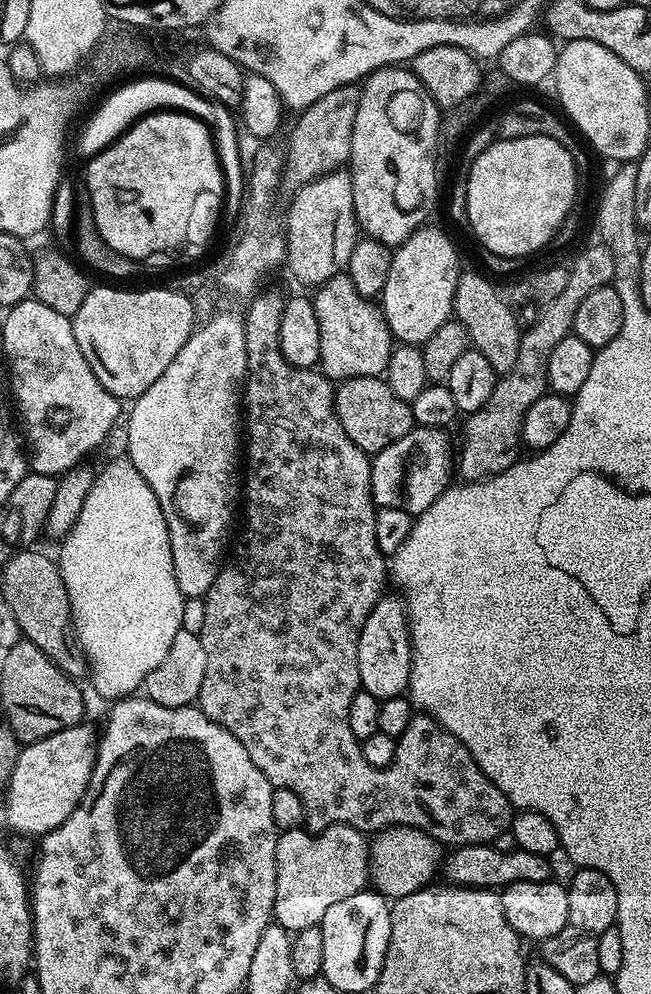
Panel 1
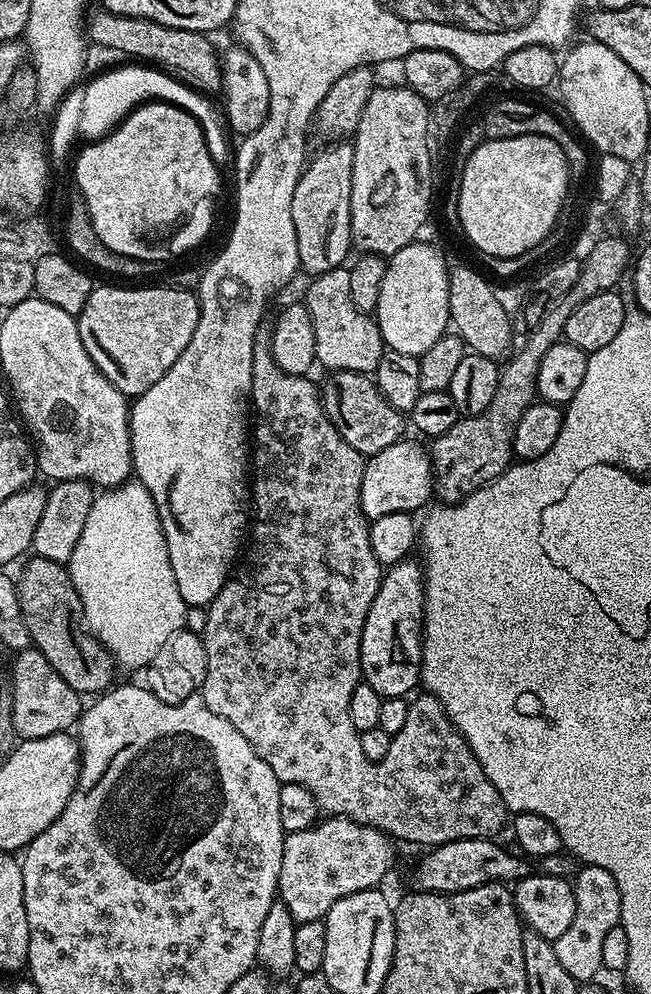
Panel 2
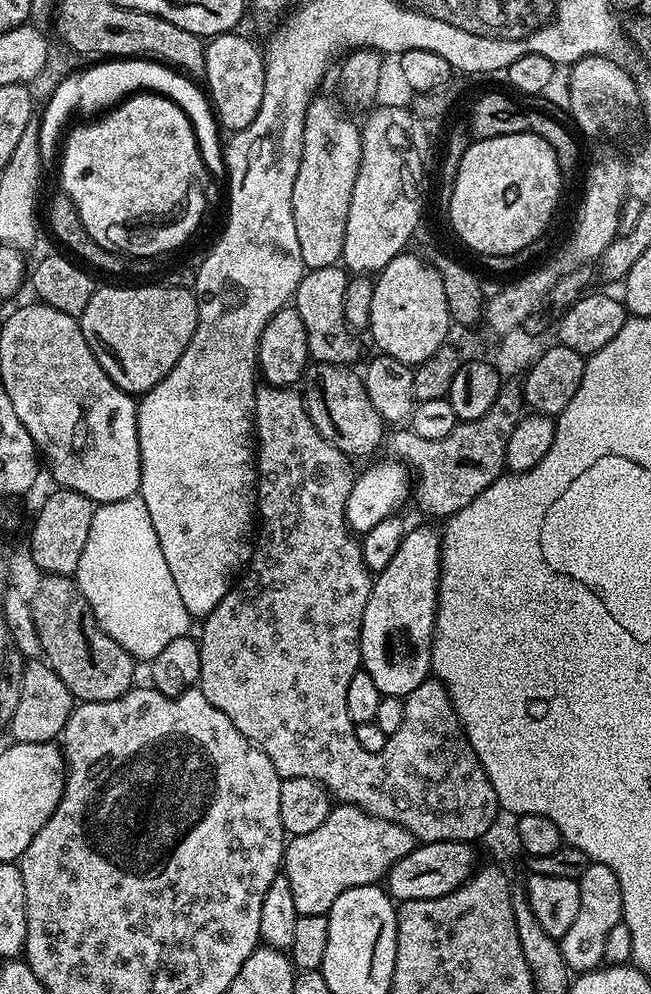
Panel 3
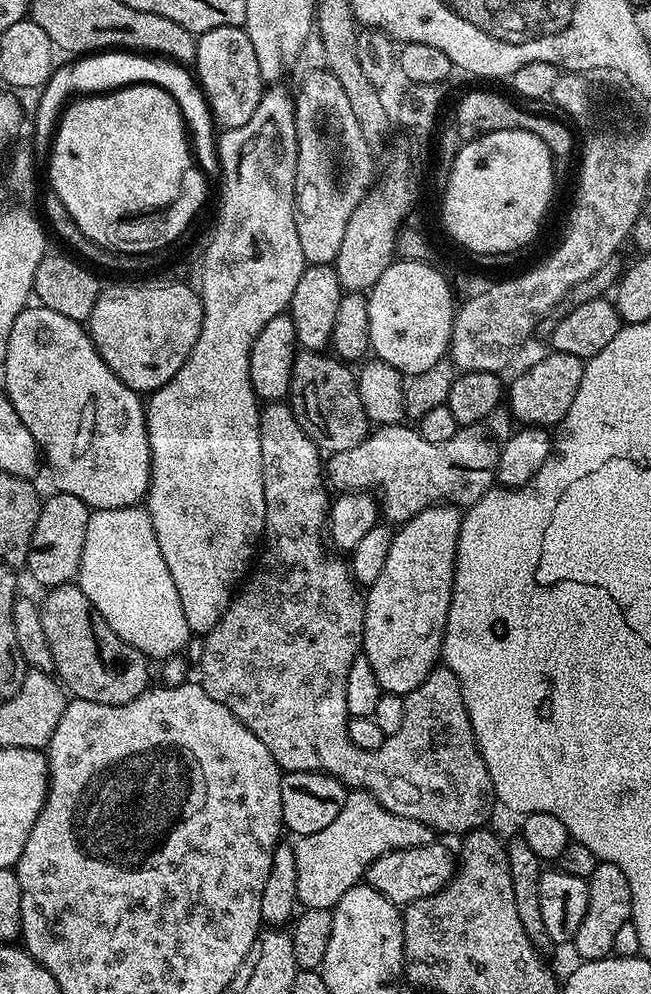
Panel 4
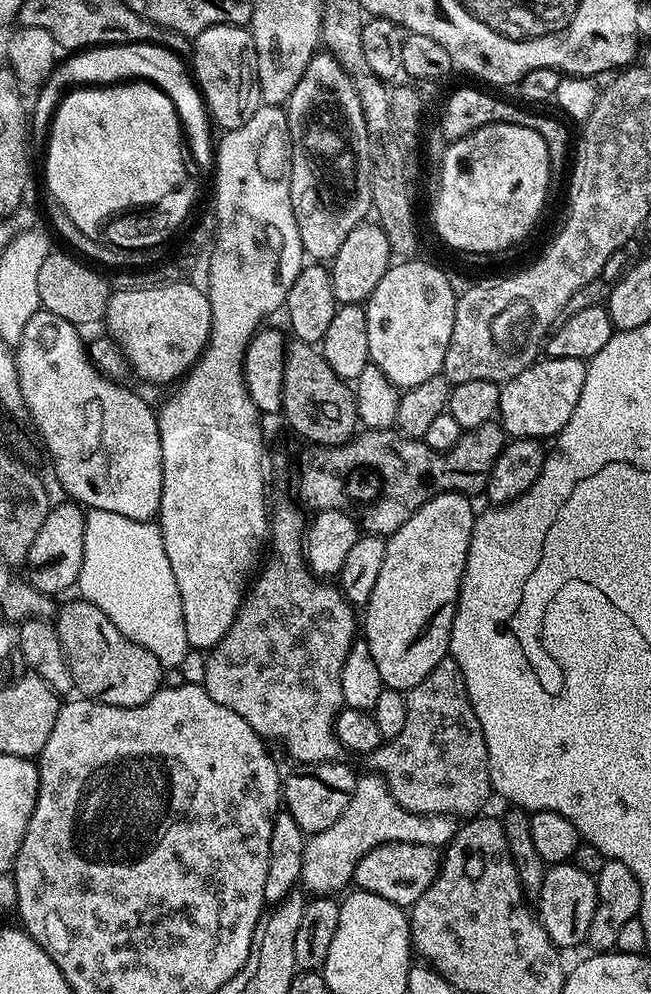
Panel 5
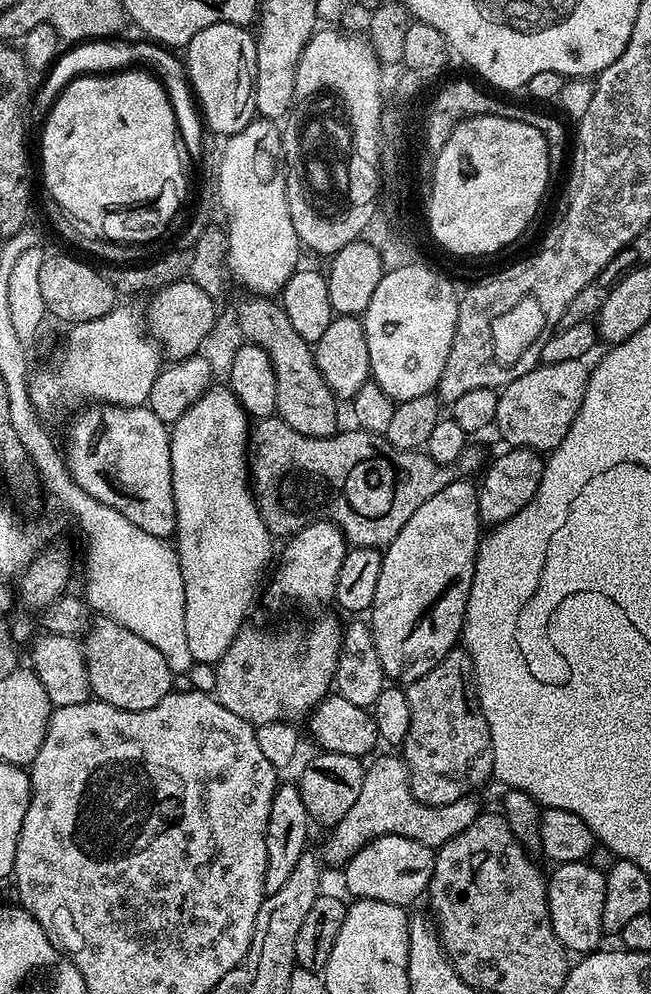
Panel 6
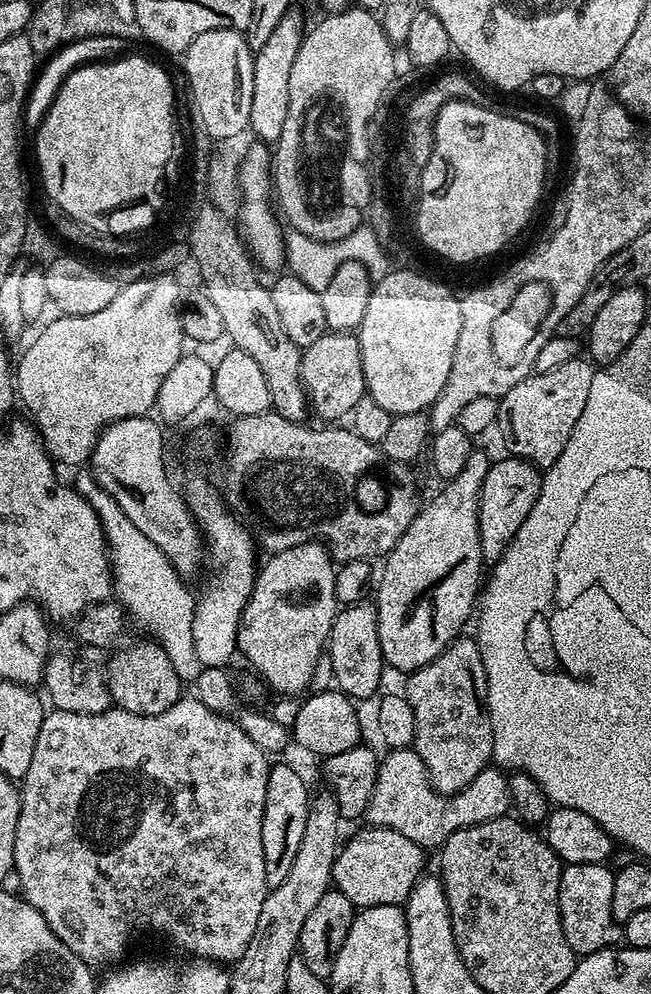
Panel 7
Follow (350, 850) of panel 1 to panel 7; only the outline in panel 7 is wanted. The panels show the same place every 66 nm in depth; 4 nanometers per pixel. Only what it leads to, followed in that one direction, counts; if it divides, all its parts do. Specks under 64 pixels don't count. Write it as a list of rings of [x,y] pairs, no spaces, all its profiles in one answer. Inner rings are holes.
[[[415,747],[393,748],[383,753],[376,769],[374,790],[370,794],[366,820],[373,828],[398,830],[425,850],[439,850],[458,830],[481,824],[509,811],[508,776],[499,767],[489,766],[460,792],[443,796],[430,782],[428,772]]]

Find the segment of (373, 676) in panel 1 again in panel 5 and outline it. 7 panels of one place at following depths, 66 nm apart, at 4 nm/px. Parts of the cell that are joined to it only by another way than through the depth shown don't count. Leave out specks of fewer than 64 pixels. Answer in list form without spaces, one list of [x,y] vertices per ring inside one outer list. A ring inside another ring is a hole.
[[[440,492],[430,502],[426,502],[410,517],[400,529],[387,537],[385,546],[385,557],[382,563],[382,570],[379,571],[378,582],[375,583],[374,592],[371,594],[368,603],[362,608],[362,639],[368,644],[370,655],[374,657],[374,662],[378,666],[378,674],[382,674],[382,682],[386,688],[396,688],[399,692],[407,693],[409,688],[418,686],[438,662],[442,662],[448,655],[448,643],[450,642],[450,630],[454,626],[454,614],[458,606],[458,594],[460,593],[460,579],[464,577],[466,570],[466,558],[470,550],[470,538],[474,530],[477,509],[472,509],[472,504],[467,495],[463,492]]]

